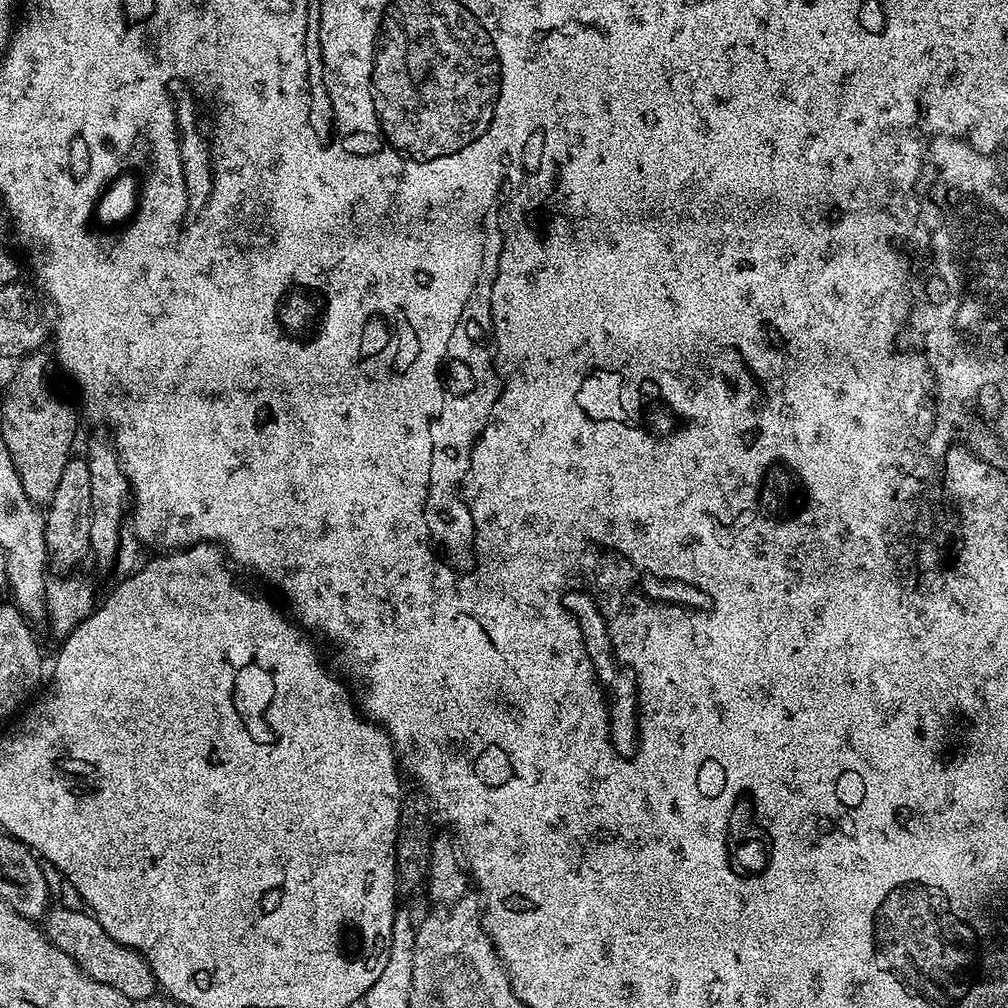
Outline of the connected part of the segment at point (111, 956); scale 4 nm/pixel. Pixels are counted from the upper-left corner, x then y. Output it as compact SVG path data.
M79 907L55 908L46 916L48 940L58 946L58 950L65 952L87 976L94 978L94 982L106 982L106 986L114 986L118 994L126 994L126 998L134 1002L148 1000L158 992L156 979L146 958L142 958L142 954L122 942L114 942L114 938L110 938L106 930L102 930L102 922L98 922L91 912Z

